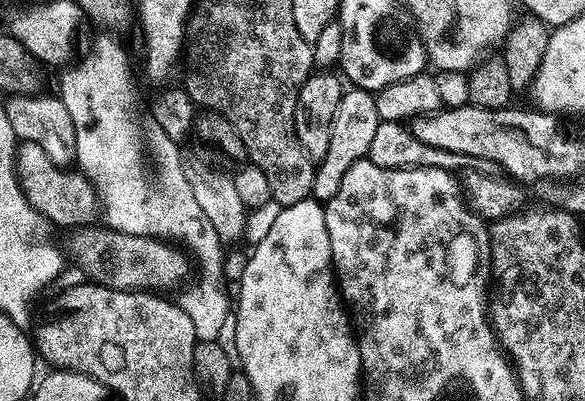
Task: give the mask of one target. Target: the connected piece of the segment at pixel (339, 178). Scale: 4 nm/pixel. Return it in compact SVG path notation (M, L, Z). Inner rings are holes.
M349 88L342 93L339 108L335 108L335 120L331 124L331 144L327 144L327 156L319 159L313 172L312 197L328 200L339 192L339 184L343 184L343 176L347 176L347 168L368 155L375 128L379 128L380 123L377 99L370 91Z

